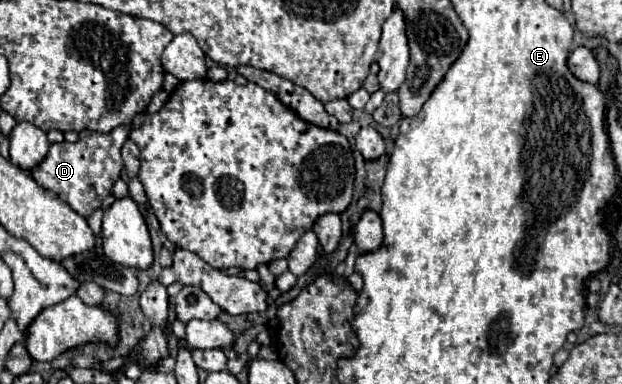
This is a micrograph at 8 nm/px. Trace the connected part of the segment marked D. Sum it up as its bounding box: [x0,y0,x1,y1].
[31,125,129,217]

